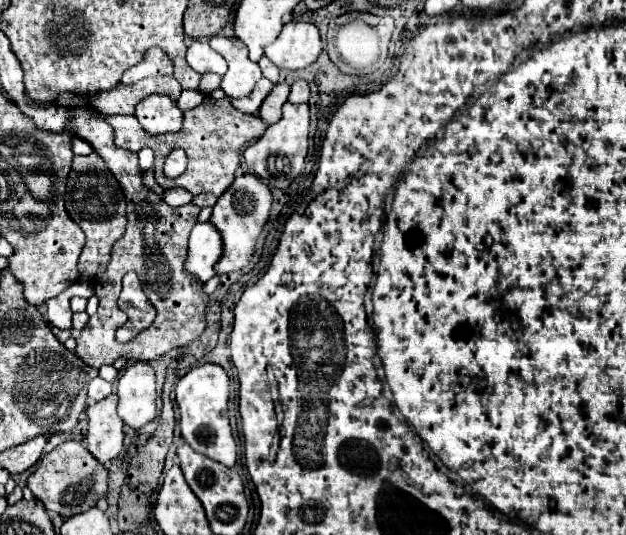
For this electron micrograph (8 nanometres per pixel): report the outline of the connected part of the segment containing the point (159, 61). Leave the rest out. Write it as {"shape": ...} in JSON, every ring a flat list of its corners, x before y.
{"shape":[[152,47,144,53,144,57,138,65,124,71,122,83,130,85,144,77,160,77,160,75,172,75,172,61,158,47]]}

